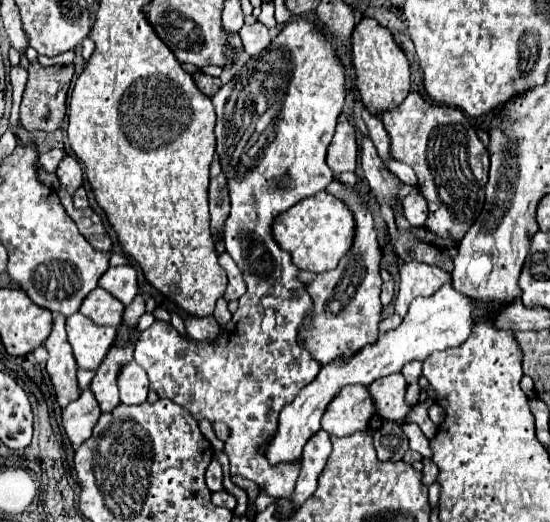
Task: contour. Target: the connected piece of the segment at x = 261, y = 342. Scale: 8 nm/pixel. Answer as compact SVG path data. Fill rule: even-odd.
M296 19L288 23L266 49L258 55L252 55L238 73L222 85L222 89L212 97L216 107L216 153L222 163L222 171L228 177L230 185L230 217L226 219L224 243L226 253L240 267L248 291L240 297L240 307L232 315L230 323L220 327L220 335L216 341L186 341L178 335L178 331L164 323L154 321L152 327L140 333L140 341L134 347L136 363L146 369L150 387L162 399L172 399L174 403L188 409L194 419L208 419L212 423L224 421L230 427L230 437L226 441L226 455L230 459L230 473L242 475L274 497L286 499L290 491L294 491L294 479L298 477L300 463L280 463L272 467L266 461L266 455L260 453L260 445L270 441L278 427L278 413L286 403L292 403L294 397L306 387L320 371L320 365L314 363L312 355L298 347L298 327L306 311L310 311L310 297L306 295L306 285L296 279L298 269L290 263L290 255L282 251L272 235L270 227L278 213L296 205L308 195L322 191L334 173L326 165L326 149L332 141L336 119L344 107L346 99L346 79L344 79L344 63L336 55L334 43L326 37L314 23L308 19ZM248 83L260 83L256 97L266 95L274 109L274 99L282 99L280 109L272 113L272 121L260 133L258 141L248 149Z

